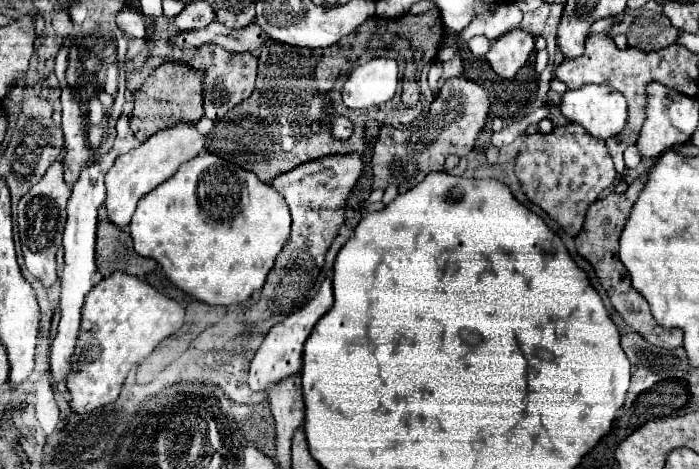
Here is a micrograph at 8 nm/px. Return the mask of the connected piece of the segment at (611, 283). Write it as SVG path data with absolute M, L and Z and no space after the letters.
M647 174L637 178L625 194L617 194L617 192L611 192L607 194L605 198L599 198L595 204L589 206L587 210L587 218L585 218L585 224L583 224L583 234L579 232L575 236L575 246L577 246L577 252L587 258L591 262L591 266L595 268L597 276L601 278L601 284L603 288L607 290L609 298L611 298L611 304L613 308L621 314L621 318L635 330L639 332L643 338L647 338L647 342L655 344L655 346L661 346L661 348L677 348L681 346L683 342L683 332L681 330L665 330L663 326L659 326L649 310L649 304L647 300L631 286L631 278L627 274L627 268L619 262L619 234L623 232L623 226L627 224L627 214L631 212L631 206L633 202L639 198L639 194L643 192L643 186L647 184Z

